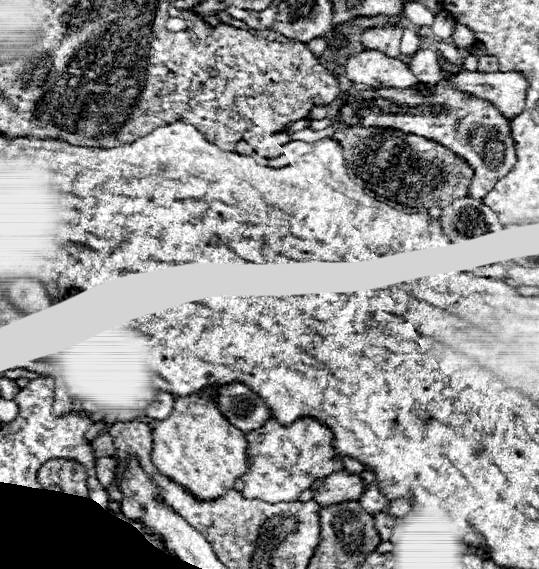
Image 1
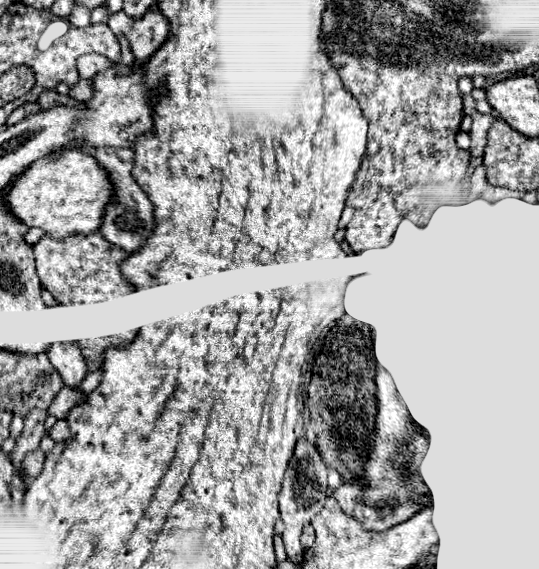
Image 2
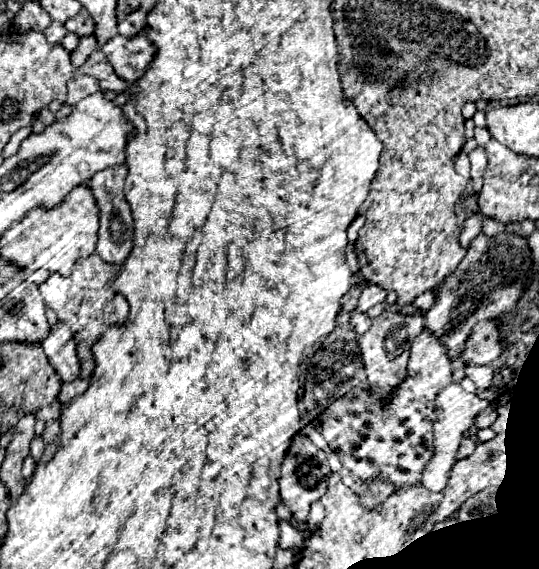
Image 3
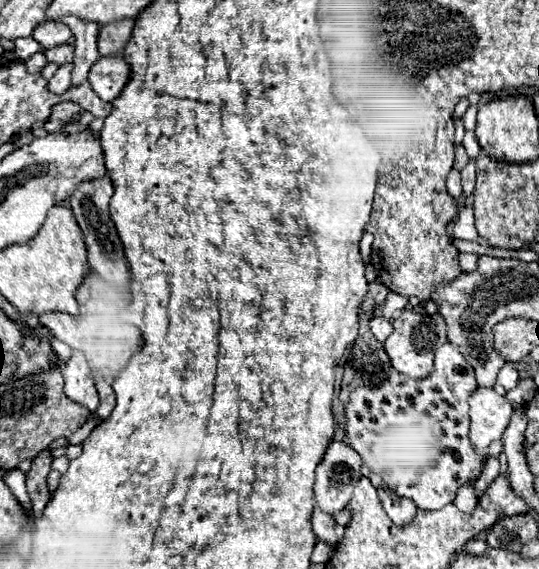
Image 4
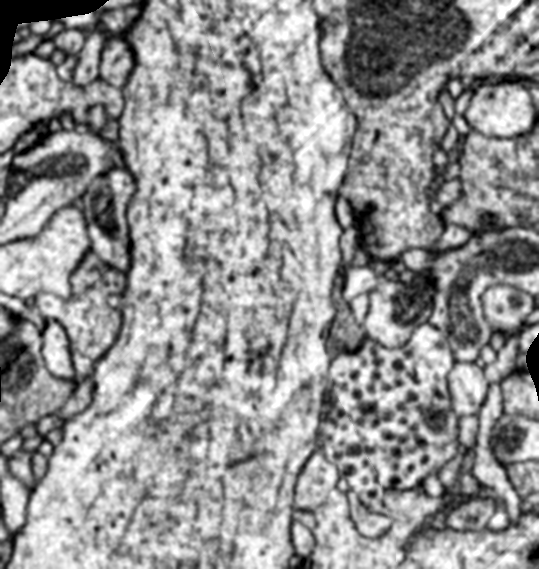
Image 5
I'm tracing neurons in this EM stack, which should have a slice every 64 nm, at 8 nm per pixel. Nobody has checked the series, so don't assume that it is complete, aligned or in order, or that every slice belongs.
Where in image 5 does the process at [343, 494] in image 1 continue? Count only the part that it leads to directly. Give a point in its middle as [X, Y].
[56, 351]

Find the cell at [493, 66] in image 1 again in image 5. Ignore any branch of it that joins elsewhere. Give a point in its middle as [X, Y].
[449, 472]

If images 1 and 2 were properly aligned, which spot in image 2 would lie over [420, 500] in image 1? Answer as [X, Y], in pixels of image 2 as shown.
[69, 454]

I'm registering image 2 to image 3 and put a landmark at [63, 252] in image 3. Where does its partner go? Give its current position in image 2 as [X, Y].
[54, 216]

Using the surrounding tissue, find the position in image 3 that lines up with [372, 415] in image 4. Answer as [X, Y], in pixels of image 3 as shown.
[339, 414]

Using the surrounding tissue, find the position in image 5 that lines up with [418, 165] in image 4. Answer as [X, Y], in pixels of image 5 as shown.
[404, 135]

